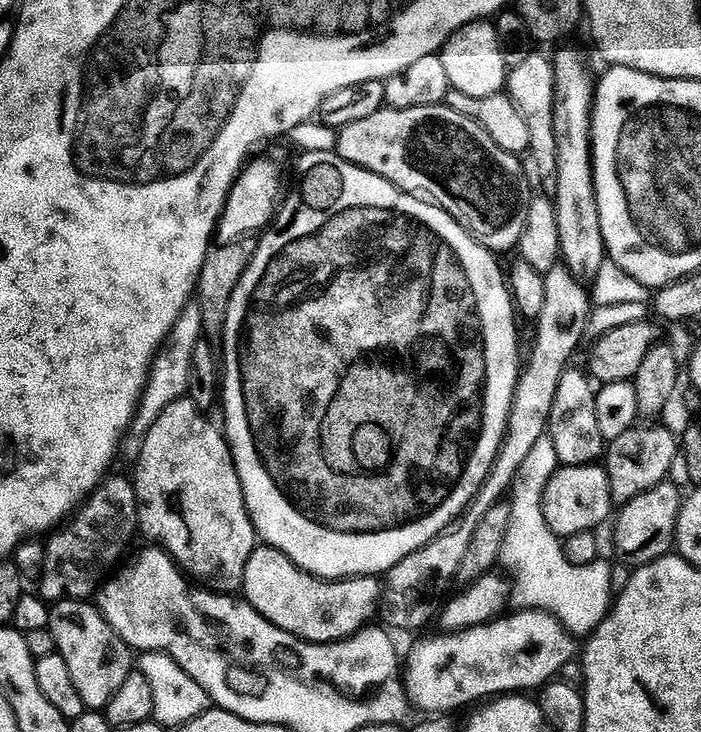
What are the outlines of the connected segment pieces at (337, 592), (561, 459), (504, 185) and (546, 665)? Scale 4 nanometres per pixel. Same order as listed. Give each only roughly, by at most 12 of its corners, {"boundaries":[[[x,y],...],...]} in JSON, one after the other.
{"boundaries":[[[276,546],[243,599],[311,644],[353,636],[382,604],[374,576],[322,580]],[[587,373],[562,374],[548,432],[561,465],[606,450]],[[448,103],[385,106],[334,151],[421,192],[489,252],[519,245],[528,176]],[[516,610],[420,640],[408,699],[452,714],[553,679],[560,616]]]}

